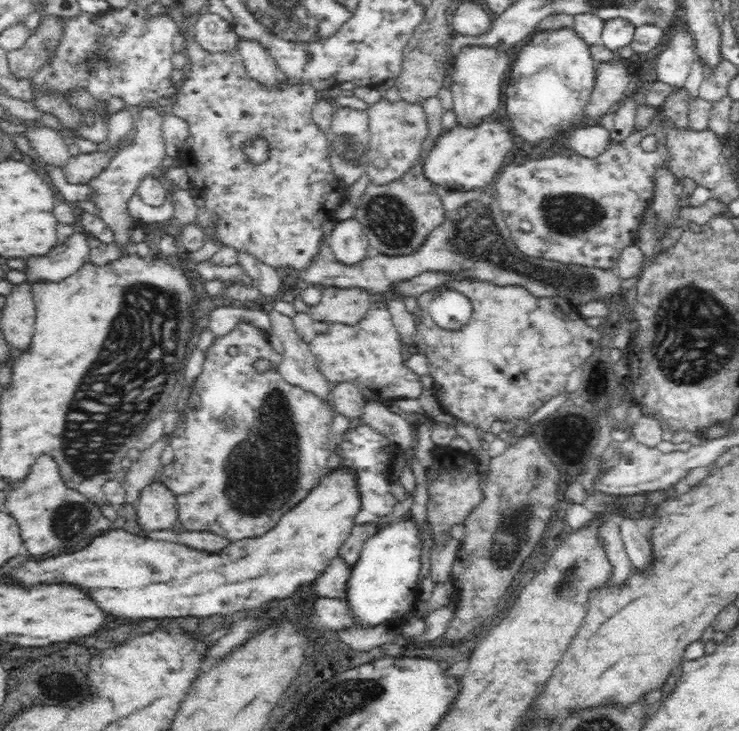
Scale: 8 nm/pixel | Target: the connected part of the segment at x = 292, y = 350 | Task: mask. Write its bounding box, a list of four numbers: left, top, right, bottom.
[267,308,330,397]

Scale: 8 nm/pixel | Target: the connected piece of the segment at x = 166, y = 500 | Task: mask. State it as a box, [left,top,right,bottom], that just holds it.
[136,478,177,531]

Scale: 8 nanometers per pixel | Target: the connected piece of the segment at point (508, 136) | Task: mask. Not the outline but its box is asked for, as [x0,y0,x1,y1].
[424,120,514,190]

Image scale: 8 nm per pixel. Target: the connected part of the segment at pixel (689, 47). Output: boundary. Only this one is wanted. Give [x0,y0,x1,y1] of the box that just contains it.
[656,31,698,87]

